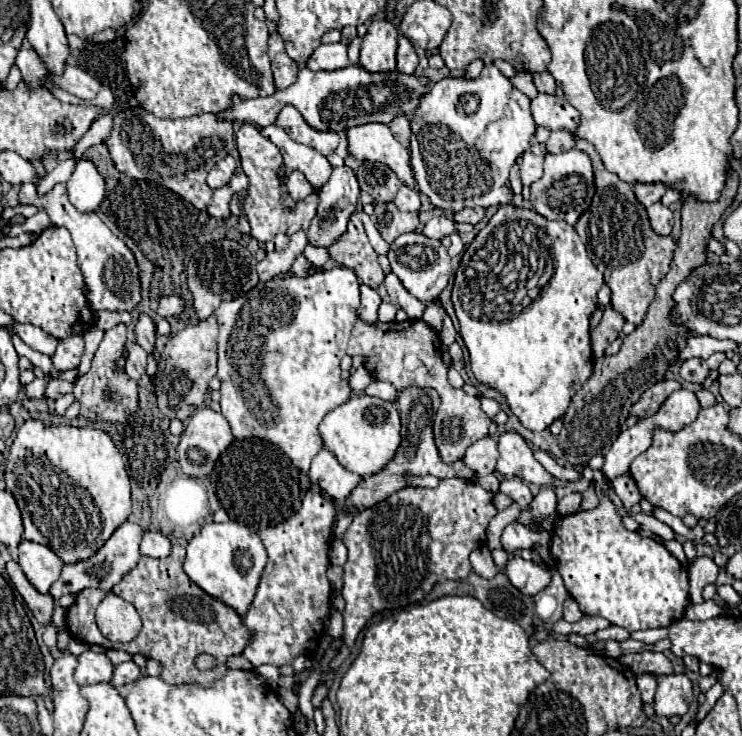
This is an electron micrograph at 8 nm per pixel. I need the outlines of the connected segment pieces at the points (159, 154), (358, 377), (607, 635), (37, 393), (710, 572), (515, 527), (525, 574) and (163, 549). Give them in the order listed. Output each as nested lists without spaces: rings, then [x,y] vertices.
[[[126,107],[114,117],[110,135],[104,139],[114,167],[132,177],[160,183],[178,193],[196,209],[206,211],[212,201],[212,189],[206,185],[208,171],[224,159],[234,147],[230,121],[218,119],[216,113],[204,113],[188,119],[158,119],[144,107]]]
[[[358,367],[354,373],[352,373],[352,377],[348,379],[348,385],[352,387],[352,391],[364,391],[364,387],[368,385],[372,381],[372,377],[370,377],[370,373],[364,369],[364,367]]]
[[[610,625],[608,629],[600,629],[594,633],[598,641],[606,641],[606,639],[614,639],[614,641],[624,641],[626,639],[626,629]]]
[[[42,377],[42,379],[34,379],[30,385],[24,387],[24,395],[28,399],[42,399],[44,397],[44,389],[48,385],[48,377]]]
[[[698,557],[688,567],[688,579],[690,579],[690,601],[702,603],[702,589],[708,583],[714,583],[718,577],[718,567],[710,557]]]
[[[520,521],[510,523],[508,527],[504,527],[502,531],[502,547],[508,553],[516,553],[522,549],[534,549],[534,547],[550,547],[550,539],[552,533],[542,529],[542,531],[532,531],[526,525],[522,525]]]
[[[512,557],[508,561],[506,575],[510,583],[524,595],[536,595],[550,583],[550,569],[546,565],[526,561],[522,557]]]
[[[146,531],[140,543],[140,553],[148,555],[148,557],[156,557],[156,559],[164,559],[168,557],[172,551],[172,543],[166,535],[162,535],[160,531]]]

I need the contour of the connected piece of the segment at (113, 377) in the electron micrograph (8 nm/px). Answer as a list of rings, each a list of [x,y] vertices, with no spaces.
[[[124,323],[114,325],[110,331],[106,331],[106,335],[92,359],[90,371],[86,375],[78,377],[74,383],[74,397],[80,403],[80,417],[86,421],[124,423],[138,409],[136,387],[118,387],[118,385],[136,385],[136,381],[128,379],[128,375],[124,371],[118,371],[118,365],[116,365],[116,361],[122,357],[122,351],[126,345],[126,335],[128,335],[128,325],[124,325]]]

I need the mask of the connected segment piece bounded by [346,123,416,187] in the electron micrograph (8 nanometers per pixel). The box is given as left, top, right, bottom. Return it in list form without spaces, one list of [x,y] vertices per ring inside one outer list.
[[[366,123],[358,127],[350,127],[346,131],[348,137],[348,153],[360,161],[380,161],[388,165],[402,183],[408,187],[416,187],[414,171],[410,167],[408,151],[392,137],[388,125],[382,123]]]

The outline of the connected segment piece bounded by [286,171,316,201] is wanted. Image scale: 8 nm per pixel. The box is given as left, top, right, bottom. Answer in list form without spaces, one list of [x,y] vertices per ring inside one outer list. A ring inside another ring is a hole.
[[[294,171],[292,175],[290,175],[290,179],[286,181],[286,187],[288,187],[288,193],[292,195],[292,199],[304,199],[306,195],[310,195],[310,193],[314,193],[316,189],[306,181],[306,177],[300,173],[300,171]]]

